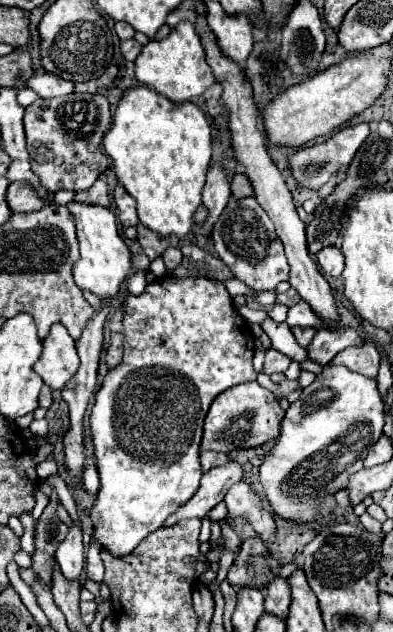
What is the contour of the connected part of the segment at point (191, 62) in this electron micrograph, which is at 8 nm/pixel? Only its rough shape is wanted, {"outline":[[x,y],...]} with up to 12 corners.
{"outline":[[188,20],[148,42],[140,84],[178,104],[214,84]]}

